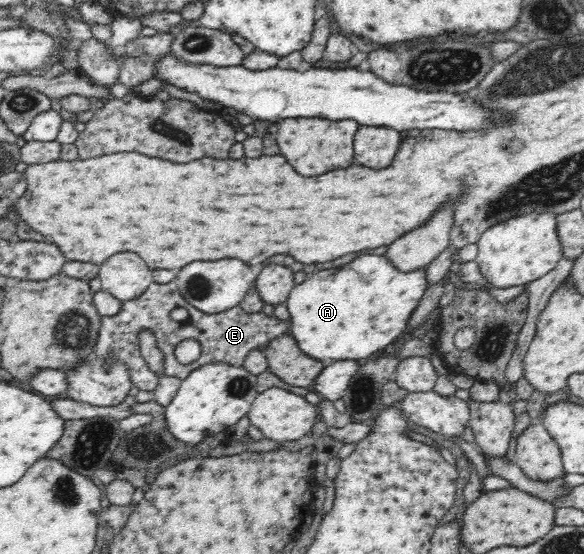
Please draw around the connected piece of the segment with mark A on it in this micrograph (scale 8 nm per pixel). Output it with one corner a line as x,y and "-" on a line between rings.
361,255
341,269
325,269
309,275
297,284
286,299
290,317
288,331
297,348
306,356
325,363
339,359
367,359
375,353
387,351
407,328
409,317
427,289
426,268
409,273
401,272
383,255

